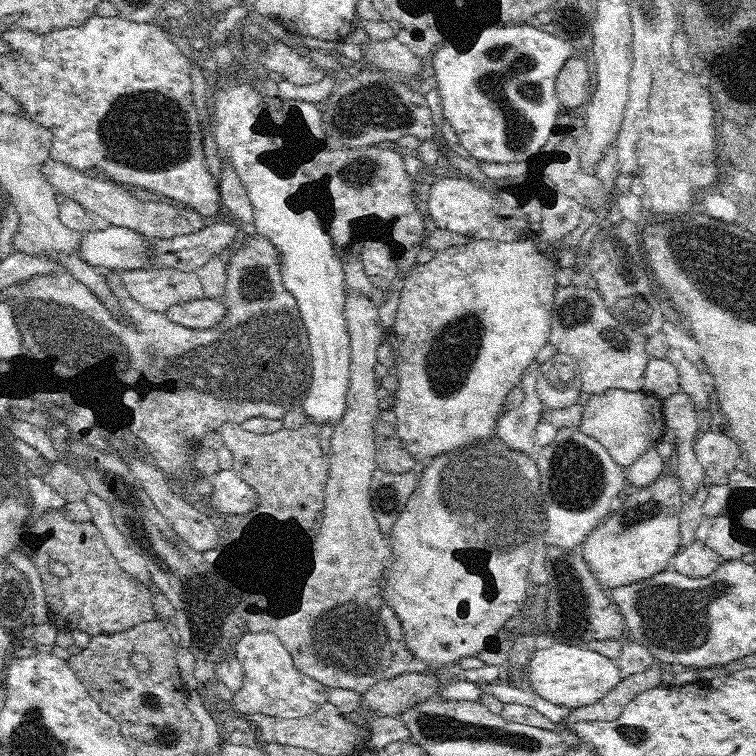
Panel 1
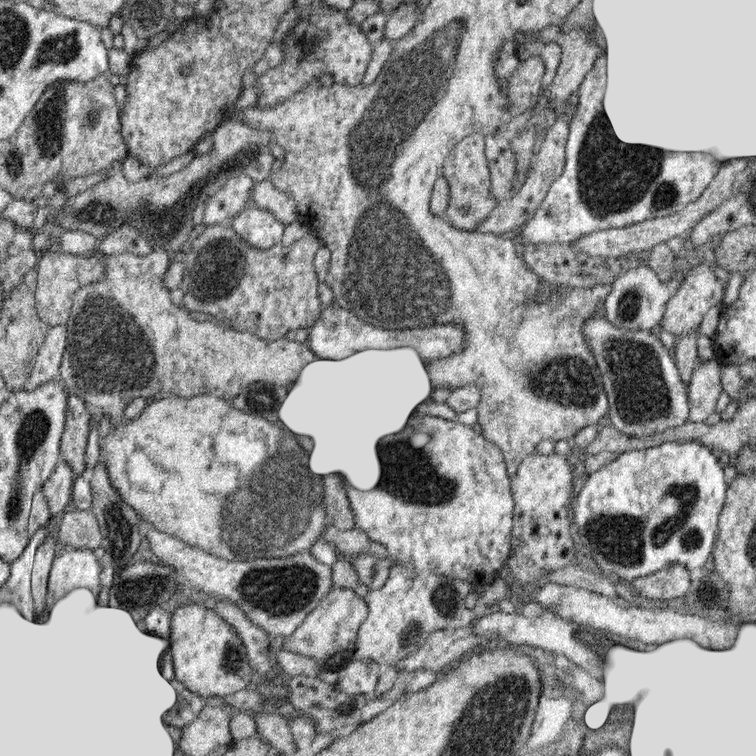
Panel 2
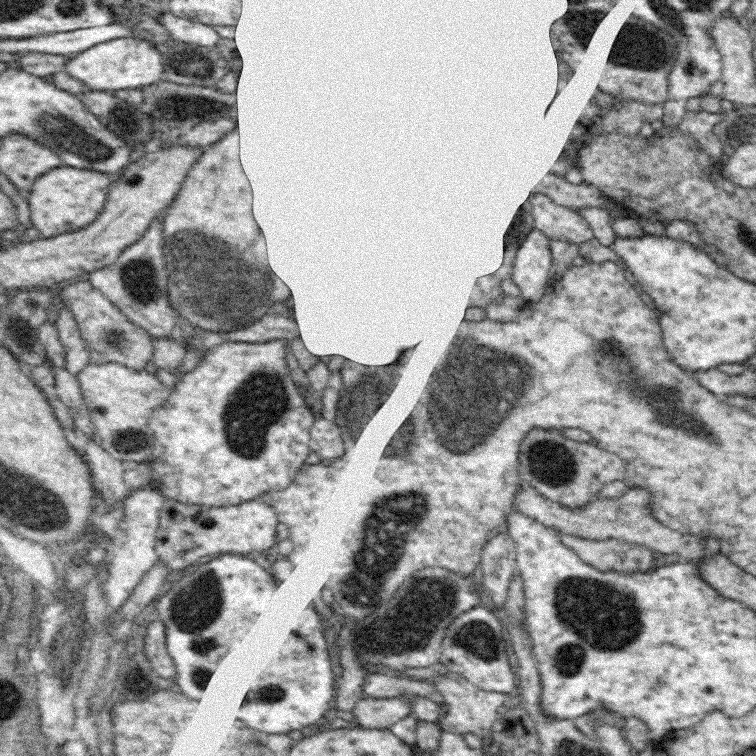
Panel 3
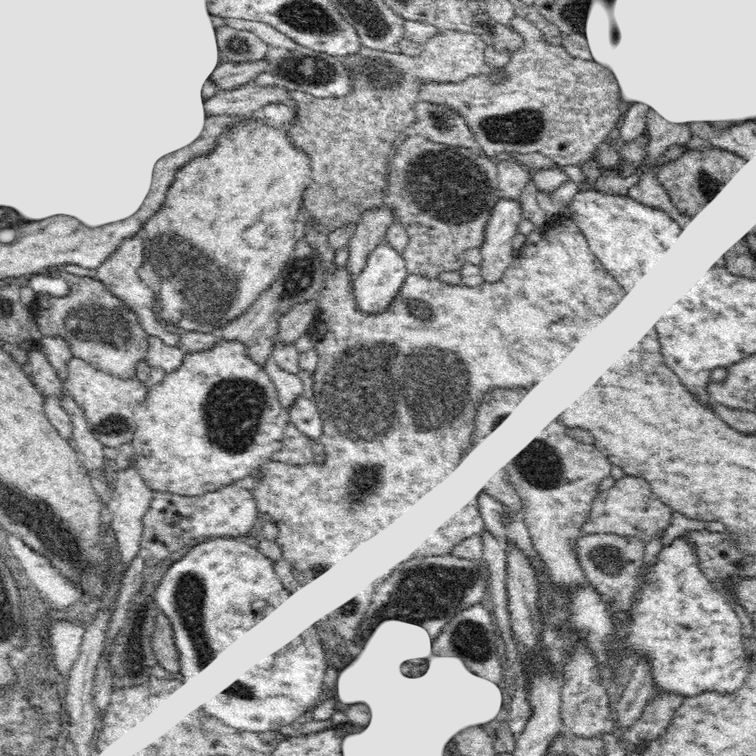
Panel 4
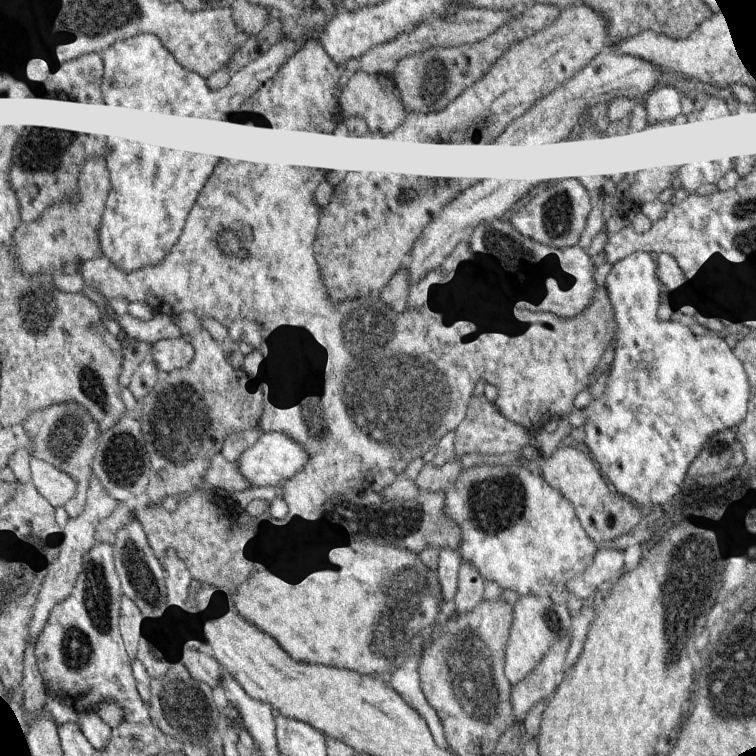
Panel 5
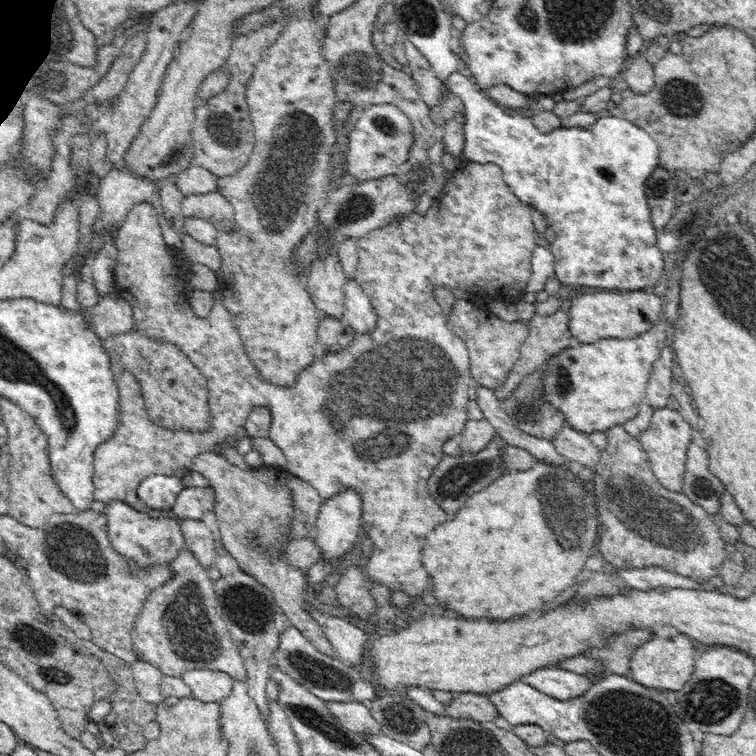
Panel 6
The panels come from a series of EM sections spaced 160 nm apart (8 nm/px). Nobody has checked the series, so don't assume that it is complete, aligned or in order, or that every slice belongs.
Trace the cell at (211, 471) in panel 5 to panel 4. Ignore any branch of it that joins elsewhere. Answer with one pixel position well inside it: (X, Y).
(371, 232)

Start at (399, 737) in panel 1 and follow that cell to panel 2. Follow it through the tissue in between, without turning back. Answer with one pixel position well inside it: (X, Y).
(47, 365)

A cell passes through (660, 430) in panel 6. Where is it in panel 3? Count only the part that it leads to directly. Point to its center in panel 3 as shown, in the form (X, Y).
(120, 400)

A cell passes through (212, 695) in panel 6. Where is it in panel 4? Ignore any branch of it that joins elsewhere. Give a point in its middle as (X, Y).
(349, 138)

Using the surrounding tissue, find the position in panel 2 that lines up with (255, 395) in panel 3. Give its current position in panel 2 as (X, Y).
(398, 491)

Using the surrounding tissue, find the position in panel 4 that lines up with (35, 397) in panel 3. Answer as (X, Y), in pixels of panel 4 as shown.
(33, 389)

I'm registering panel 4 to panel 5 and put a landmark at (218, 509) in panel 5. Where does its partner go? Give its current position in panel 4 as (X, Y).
(348, 173)

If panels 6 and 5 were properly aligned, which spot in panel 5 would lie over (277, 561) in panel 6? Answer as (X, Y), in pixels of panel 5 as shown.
(178, 464)

